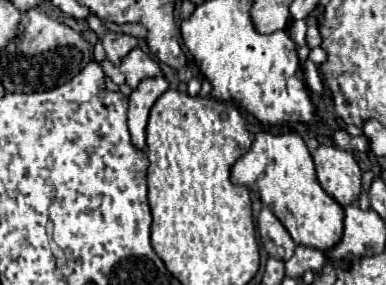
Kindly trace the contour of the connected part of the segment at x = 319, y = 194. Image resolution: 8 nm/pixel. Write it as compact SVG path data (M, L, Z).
M261 131L255 135L249 151L231 167L231 181L259 193L261 201L285 225L293 241L313 249L329 249L343 235L343 207L329 197L315 175L311 153L297 133L271 135Z

